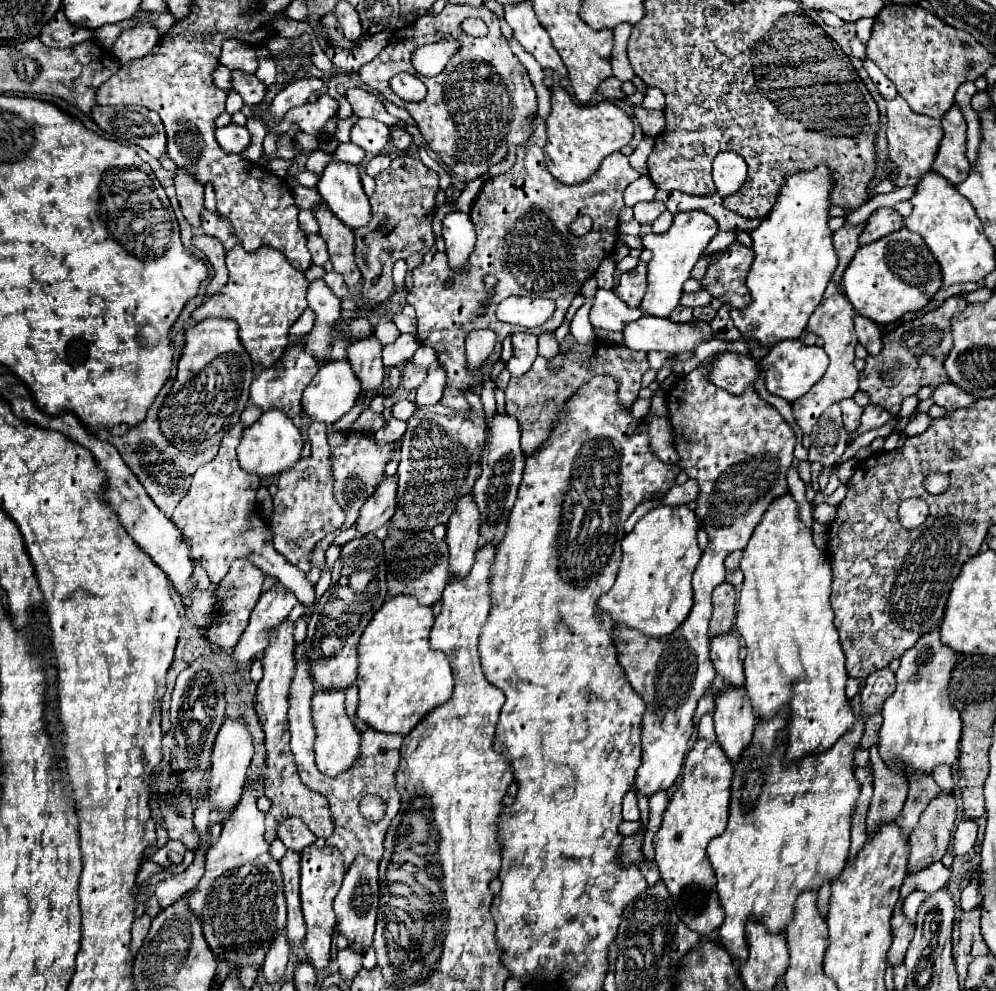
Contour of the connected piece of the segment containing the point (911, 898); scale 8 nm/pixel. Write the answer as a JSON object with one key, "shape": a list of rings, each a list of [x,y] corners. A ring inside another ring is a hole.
{"shape":[[[916,890],[904,900],[903,913],[913,924],[916,923],[918,909],[926,897],[926,892]]]}

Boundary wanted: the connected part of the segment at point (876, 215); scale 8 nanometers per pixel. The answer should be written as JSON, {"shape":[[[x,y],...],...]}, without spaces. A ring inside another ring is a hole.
{"shape":[[[876,209],[864,223],[864,229],[860,233],[860,245],[878,241],[880,237],[886,237],[902,227],[904,227],[904,217],[896,209]]]}

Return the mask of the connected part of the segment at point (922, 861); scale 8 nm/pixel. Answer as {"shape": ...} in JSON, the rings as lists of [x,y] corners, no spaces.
{"shape":[[[952,793],[936,795],[922,811],[918,827],[910,833],[908,875],[918,873],[934,861],[940,861],[952,839],[956,819],[956,799]]]}

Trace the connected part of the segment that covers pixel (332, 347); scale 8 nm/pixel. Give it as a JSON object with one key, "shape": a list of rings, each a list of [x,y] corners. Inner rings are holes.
{"shape":[[[324,281],[310,283],[308,307],[316,313],[314,327],[306,335],[306,353],[310,353],[318,363],[346,361],[346,349],[352,339],[340,337],[336,325],[340,321],[340,299],[326,287]]]}

